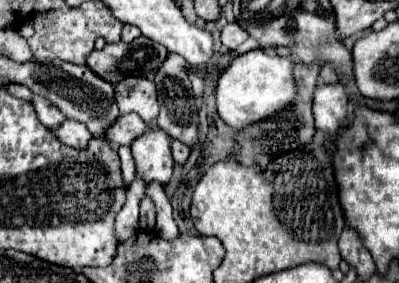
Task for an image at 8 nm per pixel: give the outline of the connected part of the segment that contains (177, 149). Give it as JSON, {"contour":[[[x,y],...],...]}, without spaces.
{"contour":[[[172,140],[172,142],[170,142],[170,148],[172,148],[172,158],[174,158],[176,164],[184,164],[184,162],[188,160],[190,148],[188,148],[186,144],[182,144],[182,142],[178,142],[178,140]]]}

